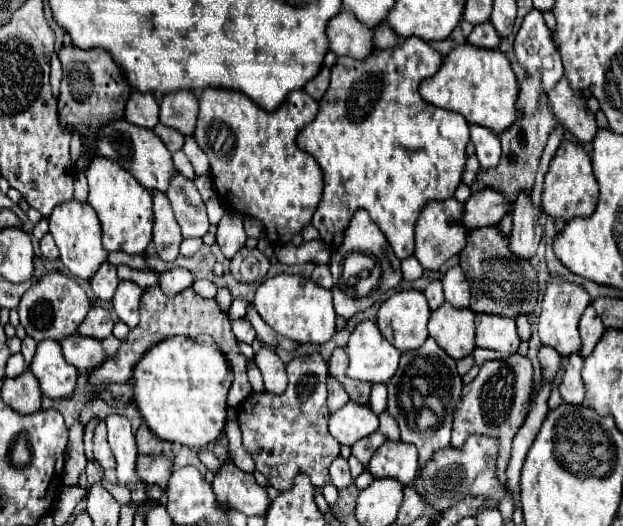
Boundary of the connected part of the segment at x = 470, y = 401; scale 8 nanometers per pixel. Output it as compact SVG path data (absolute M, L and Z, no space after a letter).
M514 354L508 360L490 360L480 366L478 376L462 388L460 402L454 408L452 422L452 448L460 448L468 436L478 434L498 440L498 458L496 458L496 478L506 486L506 466L512 454L512 438L524 424L528 408L534 396L534 370L532 362L526 356Z

